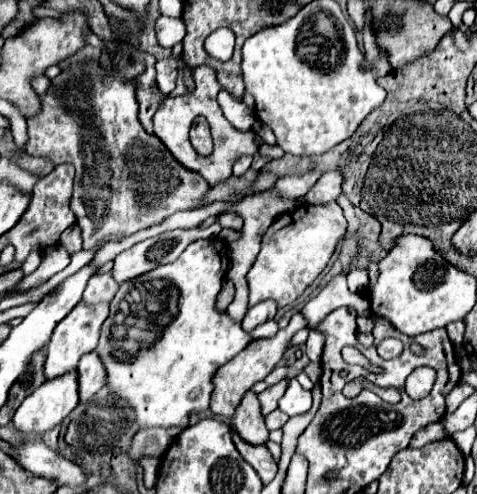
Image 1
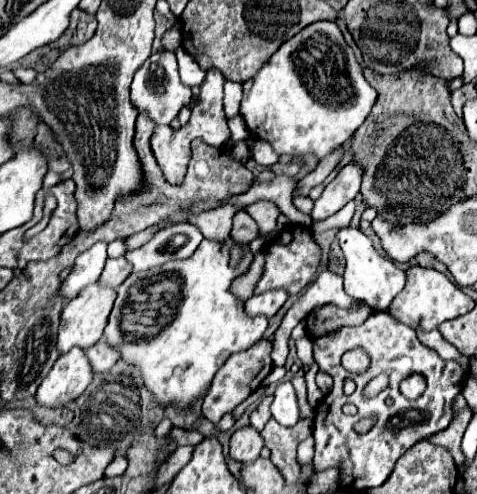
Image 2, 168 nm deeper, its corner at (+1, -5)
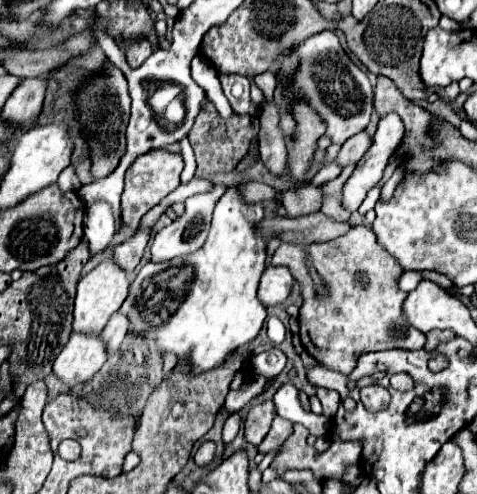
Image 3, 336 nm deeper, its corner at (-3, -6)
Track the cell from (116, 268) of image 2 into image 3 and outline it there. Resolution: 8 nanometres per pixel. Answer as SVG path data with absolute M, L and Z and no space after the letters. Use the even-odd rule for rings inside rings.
M150 230L146 232L138 232L134 234L128 242L122 242L114 248L114 254L112 254L112 260L128 274L134 272L134 268L138 266L142 254L144 254L144 248L146 248L146 242L148 242L148 234Z

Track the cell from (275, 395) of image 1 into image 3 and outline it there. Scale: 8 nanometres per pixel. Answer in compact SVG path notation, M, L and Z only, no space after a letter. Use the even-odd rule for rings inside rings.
M272 400L250 408L250 412L244 418L244 428L246 428L246 440L252 446L258 446L264 440L274 416L276 416L276 406Z

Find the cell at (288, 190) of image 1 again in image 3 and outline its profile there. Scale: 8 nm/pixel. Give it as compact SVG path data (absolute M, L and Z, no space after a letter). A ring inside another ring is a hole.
M350 165L344 167L344 170L340 172L338 178L334 178L334 180L330 180L330 182L326 182L326 184L322 186L321 211L326 214L326 216L334 218L334 220L344 222L350 218L350 212L344 210L342 204L340 204L340 194L342 194L342 186L344 186L346 178L352 174L355 166L356 165Z

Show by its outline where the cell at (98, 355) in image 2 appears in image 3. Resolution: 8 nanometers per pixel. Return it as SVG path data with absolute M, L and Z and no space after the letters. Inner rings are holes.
M116 312L116 314L108 320L106 328L104 328L102 334L100 334L100 338L102 338L104 344L106 344L106 354L114 354L116 350L120 350L120 344L122 344L122 340L124 340L126 334L128 334L128 318Z

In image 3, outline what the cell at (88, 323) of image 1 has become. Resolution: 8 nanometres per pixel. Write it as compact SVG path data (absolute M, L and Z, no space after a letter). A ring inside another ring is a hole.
M102 260L92 272L80 278L76 306L74 306L74 324L72 332L76 334L100 334L108 322L108 318L122 306L124 298L128 296L128 276L120 270L112 260Z

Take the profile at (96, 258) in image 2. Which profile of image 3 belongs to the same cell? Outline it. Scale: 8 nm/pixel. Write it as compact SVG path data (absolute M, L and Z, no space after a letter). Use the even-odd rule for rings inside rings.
M96 202L84 212L84 236L90 242L90 254L104 254L104 250L112 244L116 234L114 216L108 204Z

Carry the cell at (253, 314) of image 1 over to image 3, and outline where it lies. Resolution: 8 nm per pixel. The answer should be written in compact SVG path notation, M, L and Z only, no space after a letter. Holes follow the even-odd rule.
M268 266L260 278L258 298L266 308L280 306L288 300L290 292L292 292L292 284L294 284L294 278L288 268Z

